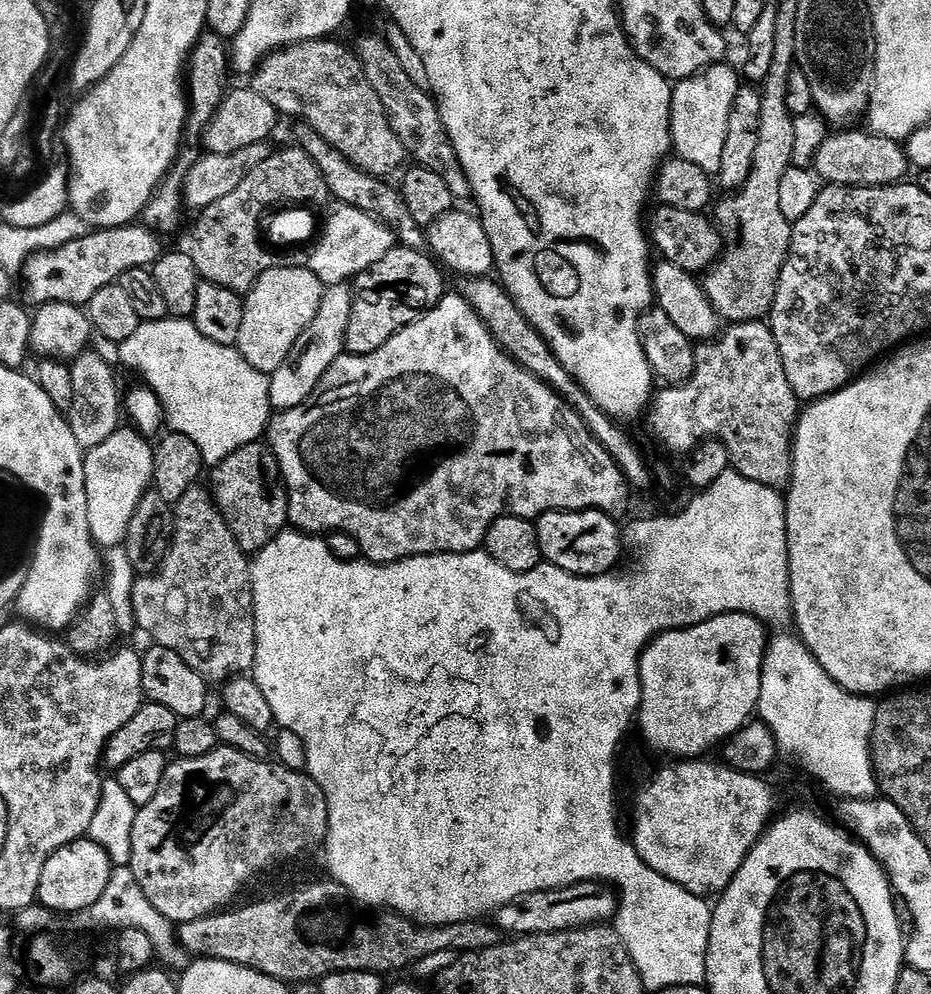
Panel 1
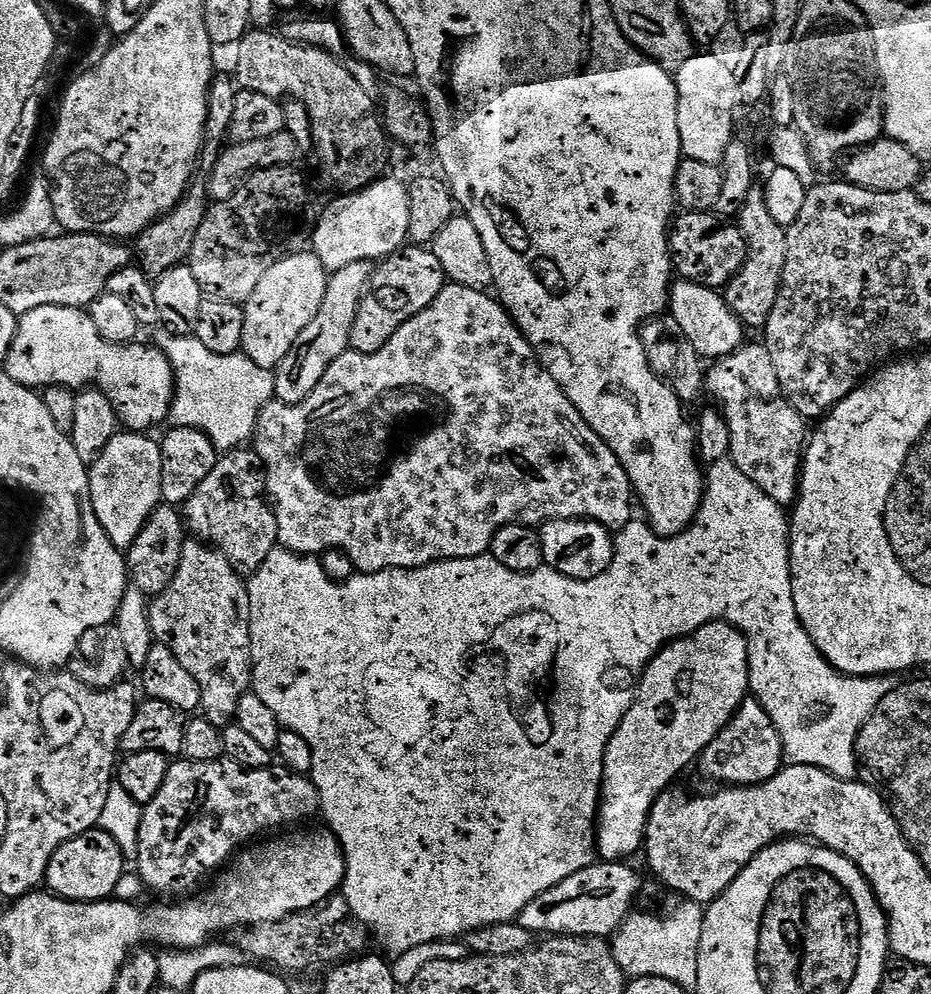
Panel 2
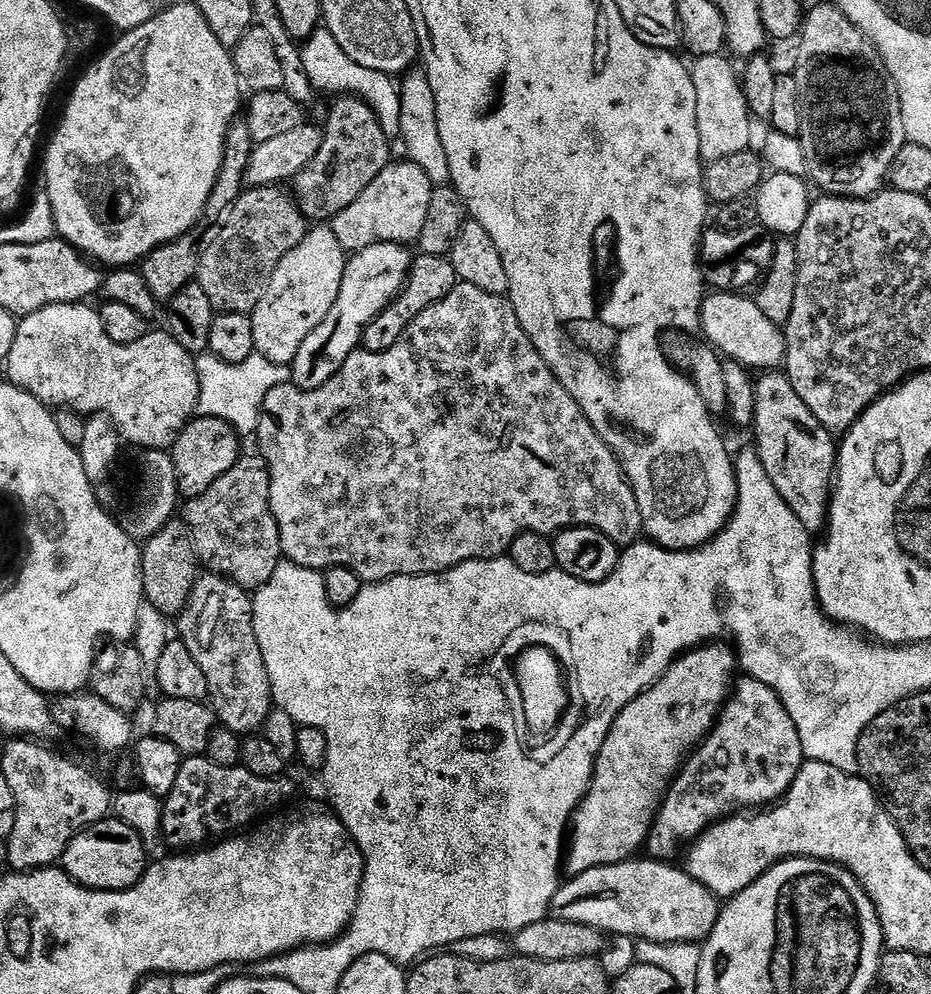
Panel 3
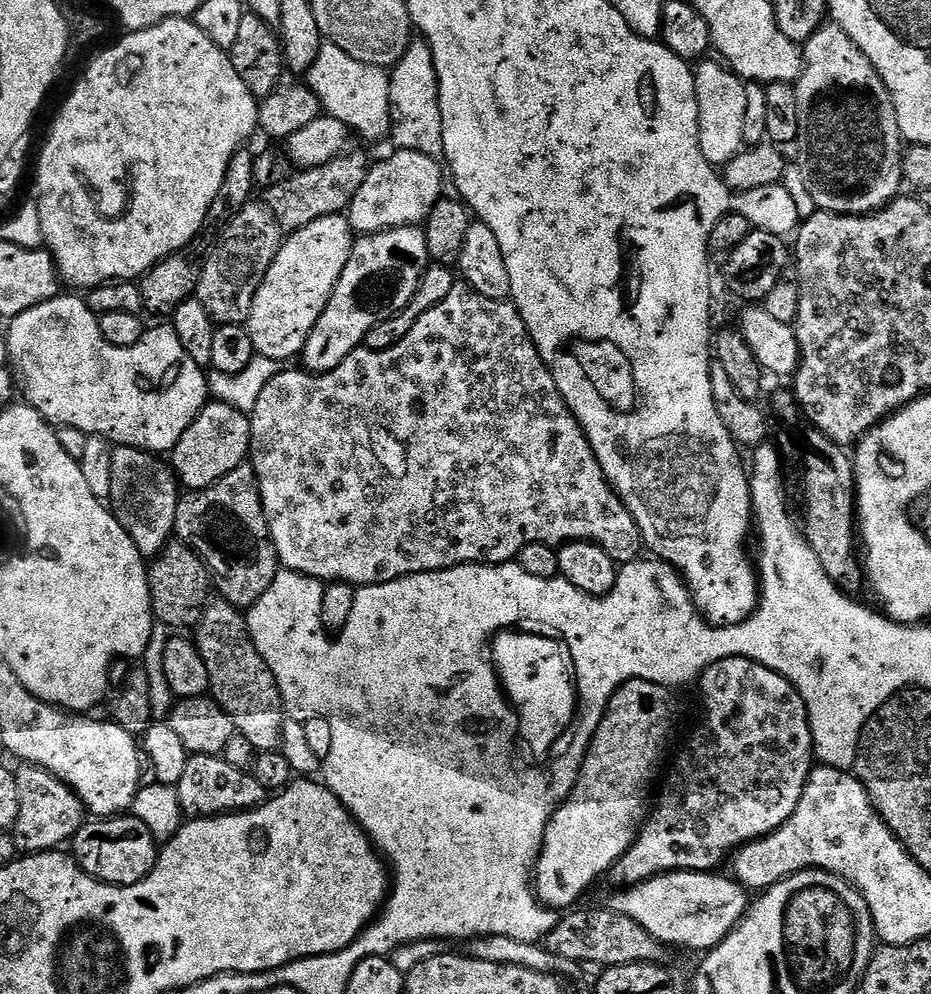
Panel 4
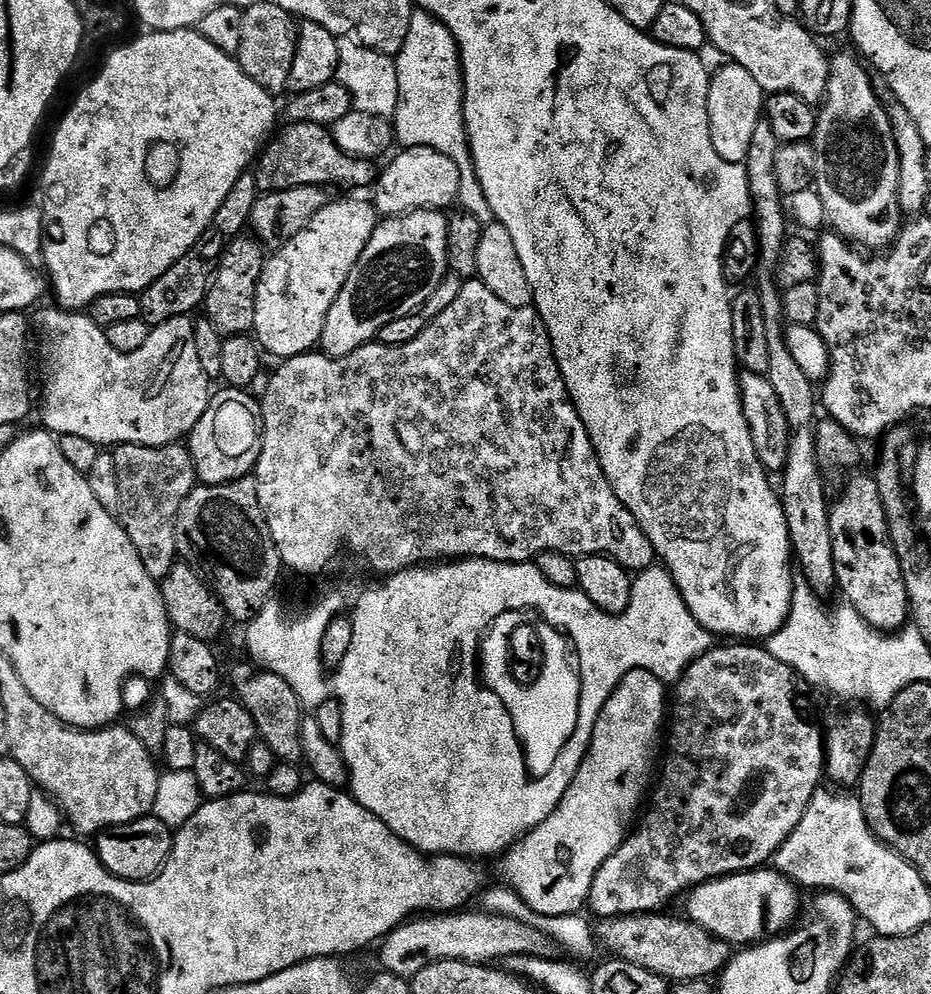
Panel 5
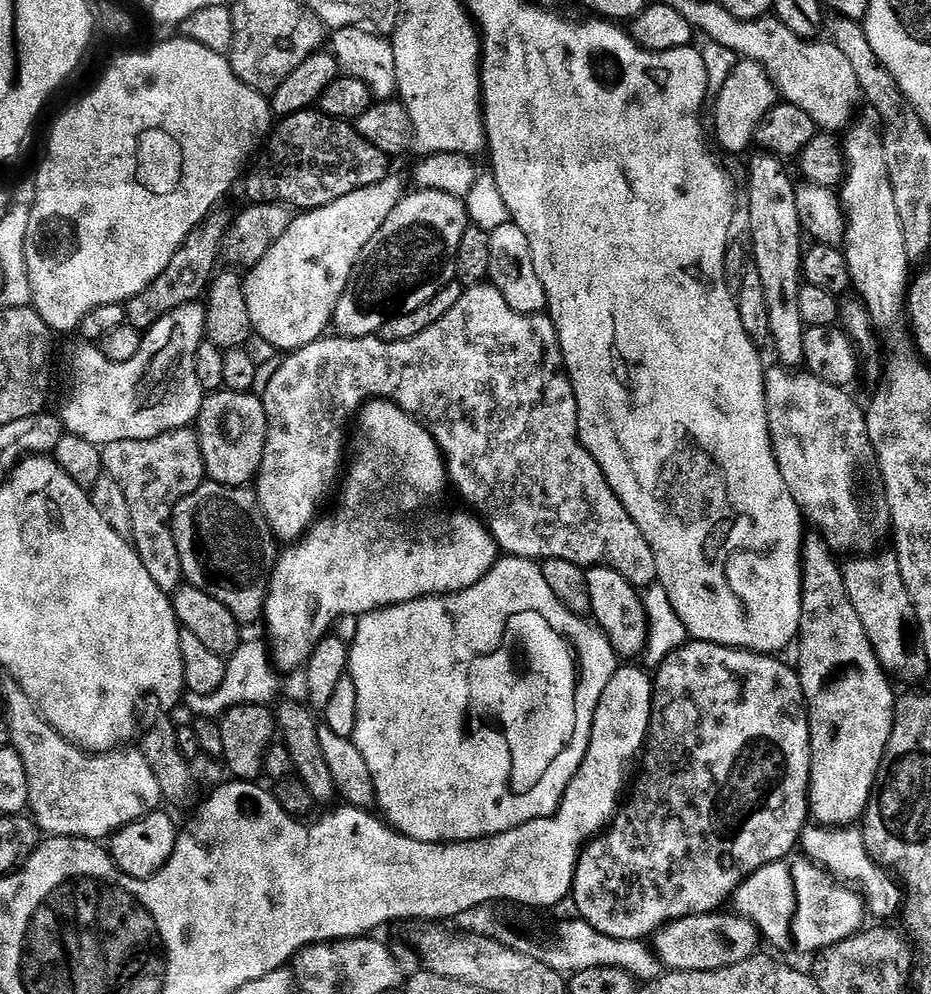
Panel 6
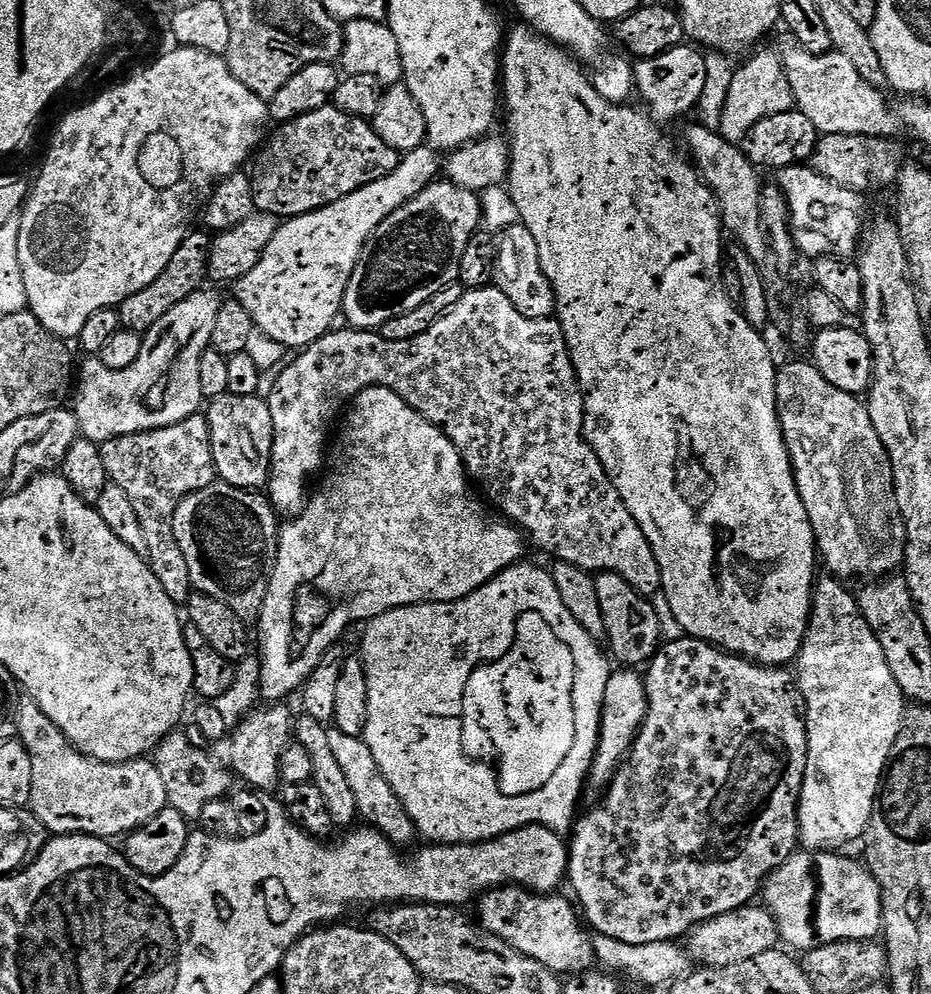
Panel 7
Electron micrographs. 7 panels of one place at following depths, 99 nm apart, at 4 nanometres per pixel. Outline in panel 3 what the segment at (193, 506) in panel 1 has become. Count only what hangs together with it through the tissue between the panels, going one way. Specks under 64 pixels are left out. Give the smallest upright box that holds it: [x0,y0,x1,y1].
[178,574,272,734]

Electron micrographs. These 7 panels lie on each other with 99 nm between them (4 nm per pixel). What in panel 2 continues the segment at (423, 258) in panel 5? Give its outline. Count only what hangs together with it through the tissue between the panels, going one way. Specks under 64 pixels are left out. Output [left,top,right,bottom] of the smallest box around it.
[274,262,373,403]

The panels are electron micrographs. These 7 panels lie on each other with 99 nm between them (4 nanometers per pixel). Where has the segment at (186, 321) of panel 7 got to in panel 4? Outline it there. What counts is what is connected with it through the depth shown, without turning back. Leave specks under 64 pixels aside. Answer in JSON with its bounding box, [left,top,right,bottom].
[6,294,210,454]

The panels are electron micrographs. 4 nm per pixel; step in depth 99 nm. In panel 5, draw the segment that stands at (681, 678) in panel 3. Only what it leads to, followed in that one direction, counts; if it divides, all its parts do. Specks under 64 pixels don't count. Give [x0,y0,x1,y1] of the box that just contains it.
[499,670,666,916]

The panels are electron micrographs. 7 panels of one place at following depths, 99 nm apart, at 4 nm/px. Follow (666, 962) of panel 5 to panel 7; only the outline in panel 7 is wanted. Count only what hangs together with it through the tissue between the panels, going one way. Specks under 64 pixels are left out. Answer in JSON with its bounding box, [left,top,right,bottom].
[686,906,781,968]

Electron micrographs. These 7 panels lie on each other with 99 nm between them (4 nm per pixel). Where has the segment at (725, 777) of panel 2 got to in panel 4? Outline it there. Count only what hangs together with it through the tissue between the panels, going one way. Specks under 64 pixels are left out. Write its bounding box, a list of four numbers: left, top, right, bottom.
[610,658,814,886]

